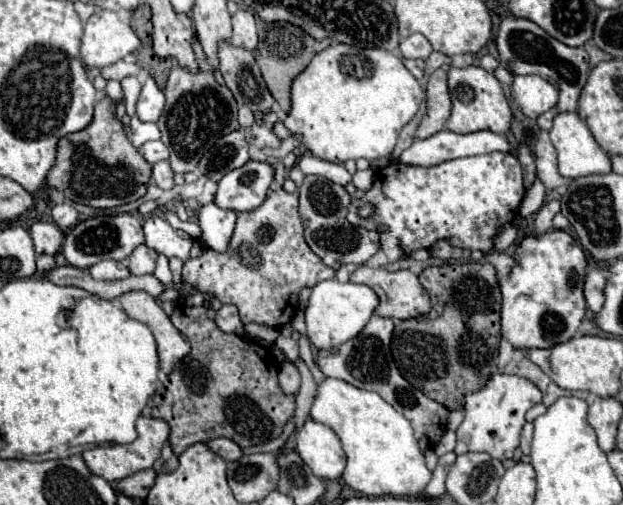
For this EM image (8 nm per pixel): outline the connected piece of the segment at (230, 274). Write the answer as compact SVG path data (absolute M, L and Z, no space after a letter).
M284 189L270 191L266 201L258 209L238 213L236 229L226 253L218 255L214 249L204 249L200 257L188 259L182 269L182 281L198 289L200 293L216 295L222 305L236 305L244 323L254 321L268 327L282 327L294 317L294 311L298 307L298 293L302 287L314 287L318 281L334 279L334 275L336 271L326 267L320 257L314 257L312 249L304 241L304 229L298 215L298 193L286 193Z

